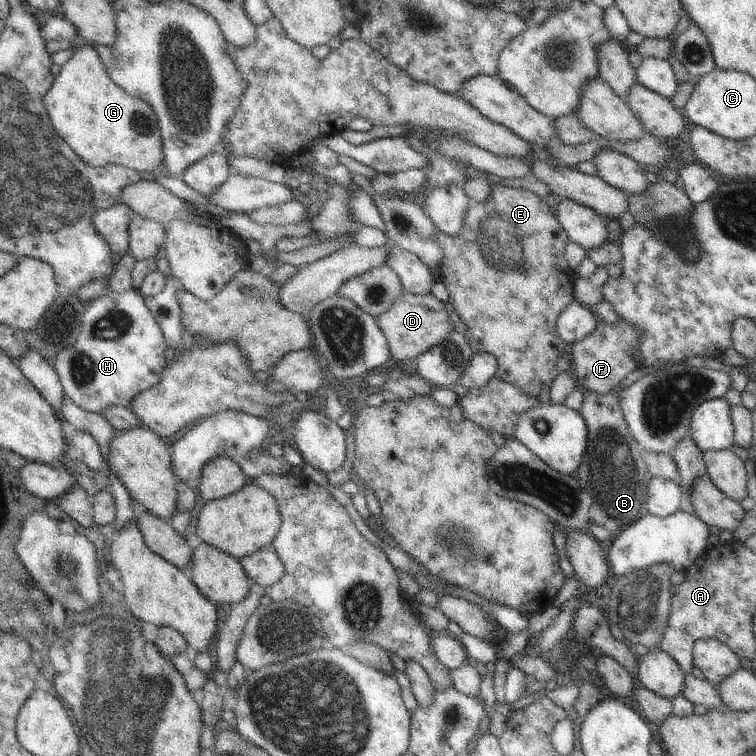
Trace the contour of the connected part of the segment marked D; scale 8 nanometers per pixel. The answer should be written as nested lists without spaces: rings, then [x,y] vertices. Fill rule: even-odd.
[[[405,290],[397,297],[391,310],[377,318],[377,324],[387,337],[391,362],[403,365],[412,365],[424,352],[437,346],[448,334],[456,331],[444,303],[431,293],[416,295]]]

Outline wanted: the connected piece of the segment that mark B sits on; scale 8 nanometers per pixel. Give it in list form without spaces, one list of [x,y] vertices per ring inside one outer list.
[[[621,387],[606,395],[597,394],[592,391],[584,394],[583,404],[579,414],[585,419],[587,427],[587,446],[578,471],[575,473],[580,485],[583,485],[584,491],[587,491],[593,498],[589,508],[588,517],[594,524],[603,526],[614,536],[621,534],[630,526],[635,524],[644,516],[650,514],[645,508],[647,500],[647,489],[650,480],[653,478],[647,468],[647,463],[643,459],[642,449],[638,442],[631,436],[621,410]]]

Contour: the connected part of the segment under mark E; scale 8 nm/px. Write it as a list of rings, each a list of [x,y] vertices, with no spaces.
[[[502,185],[491,188],[487,202],[470,205],[464,225],[461,234],[448,235],[437,232],[436,238],[438,245],[443,249],[443,262],[440,270],[438,270],[440,282],[446,286],[449,293],[449,302],[453,305],[455,312],[466,326],[467,331],[463,336],[466,338],[473,354],[487,351],[496,358],[498,371],[495,376],[499,380],[512,384],[515,388],[522,390],[527,396],[546,398],[553,381],[560,374],[556,369],[558,358],[562,356],[568,357],[569,353],[568,344],[557,334],[557,319],[564,311],[564,308],[572,302],[573,288],[575,287],[576,276],[568,267],[565,258],[565,247],[569,242],[568,236],[546,202],[542,202],[539,197],[528,190],[508,188]]]

